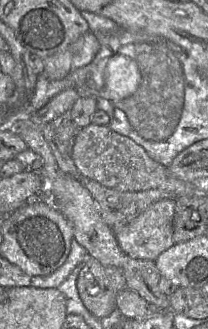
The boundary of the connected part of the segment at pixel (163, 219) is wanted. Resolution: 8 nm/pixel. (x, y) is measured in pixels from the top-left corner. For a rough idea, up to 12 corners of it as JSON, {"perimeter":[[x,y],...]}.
{"perimeter":[[174,199],[115,232],[129,257],[155,261],[171,248]]}

